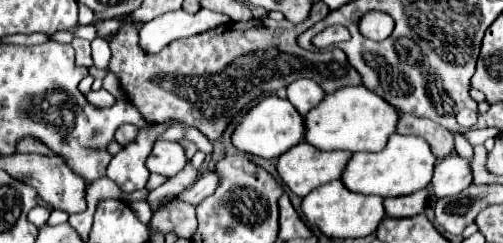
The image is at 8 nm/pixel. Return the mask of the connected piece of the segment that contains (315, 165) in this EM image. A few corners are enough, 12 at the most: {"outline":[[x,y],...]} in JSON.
{"outline":[[301,142],[277,160],[297,196],[339,180],[351,152]]}

